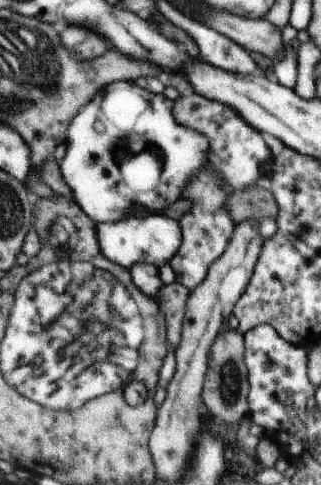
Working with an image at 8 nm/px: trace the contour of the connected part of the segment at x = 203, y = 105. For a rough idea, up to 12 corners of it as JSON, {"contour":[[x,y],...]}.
{"contour":[[195,93],[178,123],[211,155],[183,197],[183,243],[169,261],[193,290],[237,229],[227,197],[269,181],[263,137],[231,107]]}

